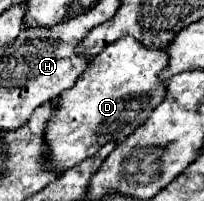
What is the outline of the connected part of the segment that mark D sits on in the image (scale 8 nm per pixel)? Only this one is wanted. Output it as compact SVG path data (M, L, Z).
M130 36L108 44L100 54L92 56L86 72L58 98L58 110L48 122L44 136L52 164L58 170L68 170L94 156L106 142L128 138L164 100L166 84L158 74L166 66L166 50L144 48L144 44Z

